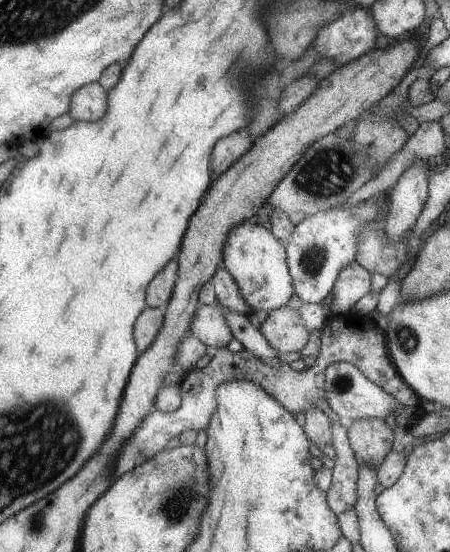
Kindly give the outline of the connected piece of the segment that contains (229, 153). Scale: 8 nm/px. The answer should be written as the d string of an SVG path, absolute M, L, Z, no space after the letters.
M240 131L227 135L225 139L219 139L211 157L213 171L219 176L225 173L253 144L254 141Z

